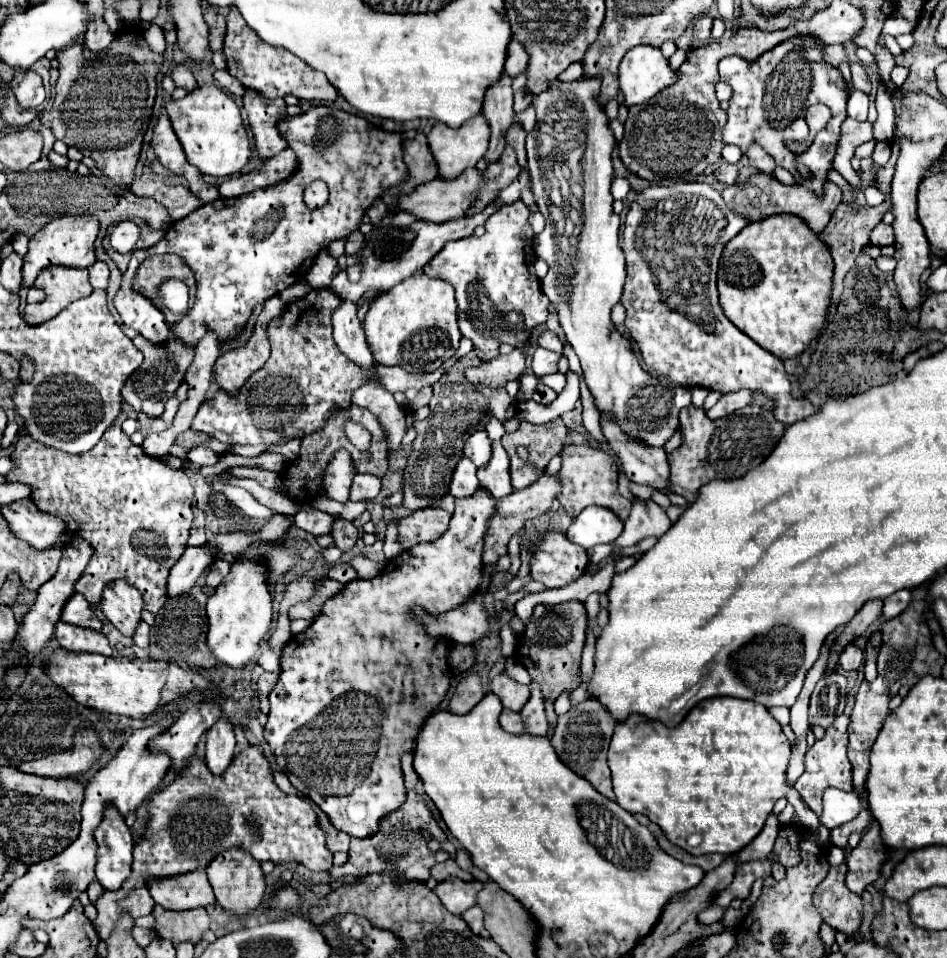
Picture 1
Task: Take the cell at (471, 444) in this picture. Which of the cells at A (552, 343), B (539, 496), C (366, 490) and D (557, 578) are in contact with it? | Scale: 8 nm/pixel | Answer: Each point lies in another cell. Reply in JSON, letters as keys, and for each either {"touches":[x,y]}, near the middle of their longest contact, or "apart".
{"A":"apart","B":"apart","C":"apart","D":"apart"}

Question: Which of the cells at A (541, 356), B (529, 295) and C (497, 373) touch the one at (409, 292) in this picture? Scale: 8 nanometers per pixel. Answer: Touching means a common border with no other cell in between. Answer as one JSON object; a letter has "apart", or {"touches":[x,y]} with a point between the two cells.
{"A":"apart","B":{"touches":[436,277]},"C":"apart"}

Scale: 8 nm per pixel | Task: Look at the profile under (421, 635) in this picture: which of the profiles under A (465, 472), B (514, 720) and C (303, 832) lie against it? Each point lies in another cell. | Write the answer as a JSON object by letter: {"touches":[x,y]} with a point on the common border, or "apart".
{"A":{"touches":[468,495]},"B":"apart","C":{"touches":[305,797]}}

